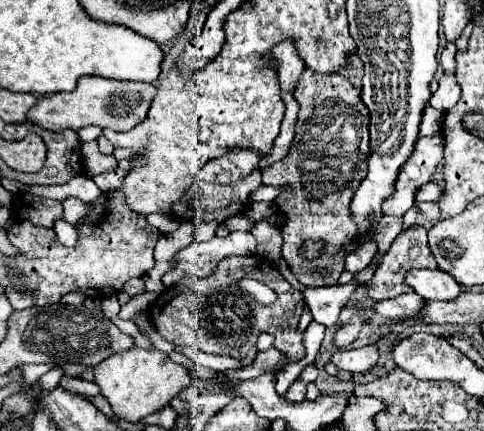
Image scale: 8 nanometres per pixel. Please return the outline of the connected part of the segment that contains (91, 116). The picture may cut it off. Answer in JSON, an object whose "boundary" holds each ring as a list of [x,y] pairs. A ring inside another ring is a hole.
{"boundary":[[[82,76],[78,80],[76,90],[72,92],[58,92],[50,96],[38,96],[36,104],[32,106],[28,116],[28,122],[42,126],[44,130],[80,130],[84,126],[100,126],[110,128],[116,132],[126,132],[138,126],[152,104],[156,96],[154,84],[144,82],[122,82],[122,80],[110,80],[102,76]]]}

